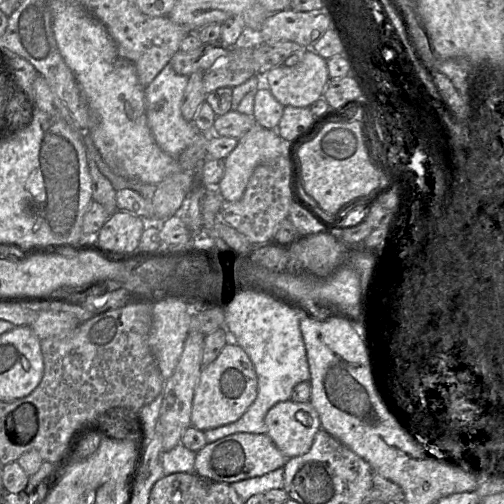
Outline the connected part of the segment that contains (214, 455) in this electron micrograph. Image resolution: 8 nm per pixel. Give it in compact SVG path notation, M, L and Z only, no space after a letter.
M235 433L196 452L194 473L214 482L232 484L283 468L287 459L267 434Z

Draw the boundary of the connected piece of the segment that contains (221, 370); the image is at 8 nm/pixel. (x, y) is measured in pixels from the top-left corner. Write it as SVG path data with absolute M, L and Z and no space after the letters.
M230 340L219 356L202 368L192 402L191 425L206 431L237 421L256 399L257 388L257 375L249 356Z

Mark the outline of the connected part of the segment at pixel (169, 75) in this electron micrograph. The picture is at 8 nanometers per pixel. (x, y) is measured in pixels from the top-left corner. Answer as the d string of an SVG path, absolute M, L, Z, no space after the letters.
M170 63L164 66L154 80L145 87L145 105L147 123L158 146L171 156L179 156L189 145L199 131L193 122L184 119L181 112L184 90L189 76L175 72Z

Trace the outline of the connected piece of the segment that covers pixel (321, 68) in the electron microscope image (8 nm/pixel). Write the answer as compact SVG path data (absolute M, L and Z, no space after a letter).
M307 49L298 64L269 70L263 84L284 107L305 108L323 96L329 79L327 60Z

